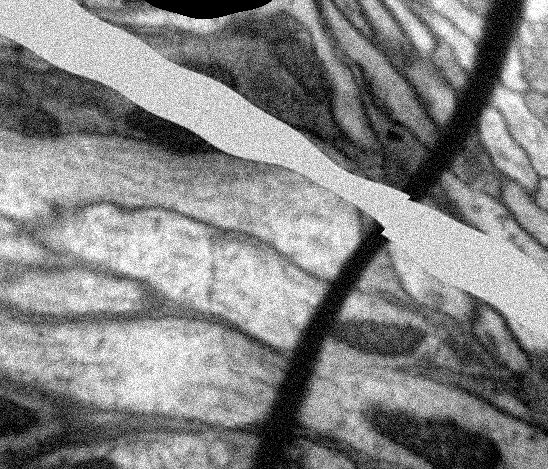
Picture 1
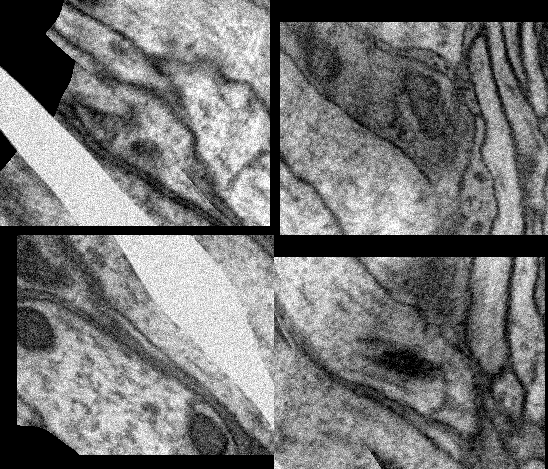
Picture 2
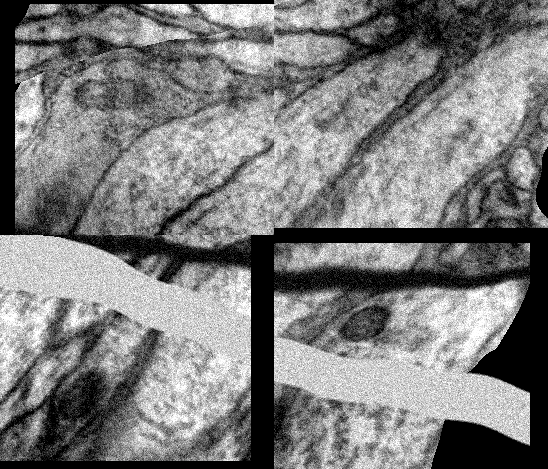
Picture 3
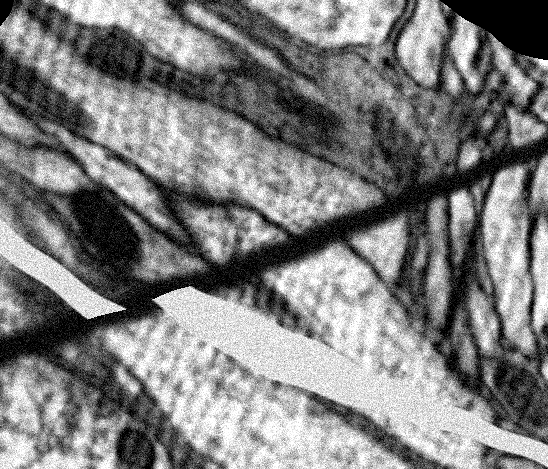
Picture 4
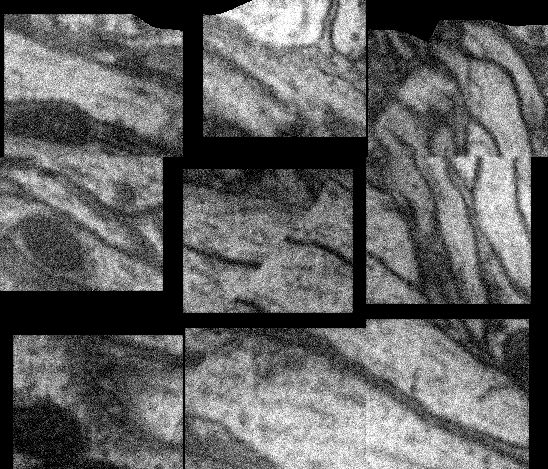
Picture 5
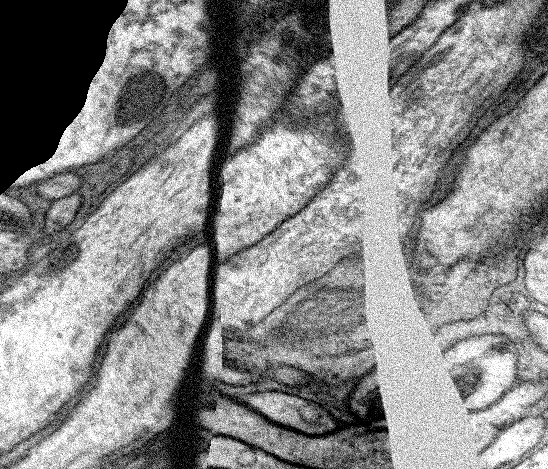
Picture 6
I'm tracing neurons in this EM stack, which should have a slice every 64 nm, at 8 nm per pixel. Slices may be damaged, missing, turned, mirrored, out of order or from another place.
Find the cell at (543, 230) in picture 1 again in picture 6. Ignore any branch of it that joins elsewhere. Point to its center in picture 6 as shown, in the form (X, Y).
(355, 451)

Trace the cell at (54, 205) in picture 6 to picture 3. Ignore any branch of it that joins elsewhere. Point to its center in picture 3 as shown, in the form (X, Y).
(474, 204)

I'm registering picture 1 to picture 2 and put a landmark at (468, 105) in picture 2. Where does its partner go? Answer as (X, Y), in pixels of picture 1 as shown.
(335, 55)

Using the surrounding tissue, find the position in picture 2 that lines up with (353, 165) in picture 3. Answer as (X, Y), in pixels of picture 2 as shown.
(342, 381)

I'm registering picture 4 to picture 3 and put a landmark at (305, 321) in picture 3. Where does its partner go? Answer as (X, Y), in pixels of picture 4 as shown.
(134, 385)

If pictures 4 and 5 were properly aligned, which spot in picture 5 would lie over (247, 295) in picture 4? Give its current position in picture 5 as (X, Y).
(276, 351)

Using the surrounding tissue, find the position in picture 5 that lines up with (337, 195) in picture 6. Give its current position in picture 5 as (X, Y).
(226, 248)

